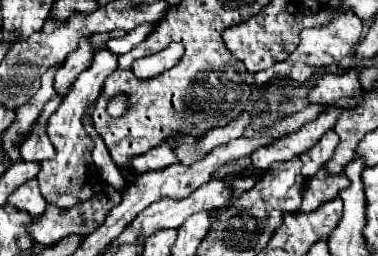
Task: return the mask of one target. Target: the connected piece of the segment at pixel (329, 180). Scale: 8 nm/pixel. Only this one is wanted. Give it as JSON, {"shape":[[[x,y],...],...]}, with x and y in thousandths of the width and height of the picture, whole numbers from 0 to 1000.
{"shape":[[[847,652],[847,676],[836,676],[836,691],[804,699],[794,824],[820,832],[820,824],[841,816],[857,785],[894,770],[894,754],[921,723],[926,723],[926,707],[910,676],[899,676],[889,691],[857,691],[857,652]]]}

